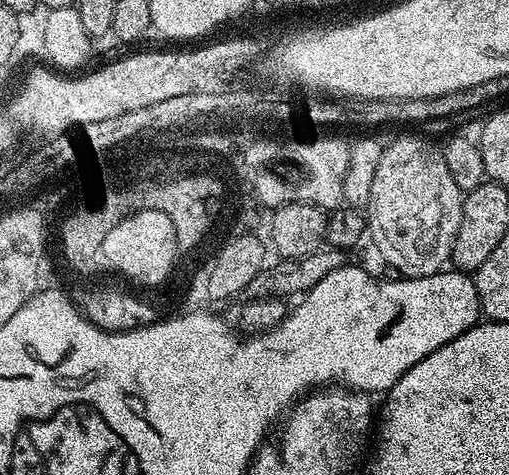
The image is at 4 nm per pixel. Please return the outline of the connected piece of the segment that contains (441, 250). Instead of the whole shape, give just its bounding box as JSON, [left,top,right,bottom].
[366,136,464,279]

